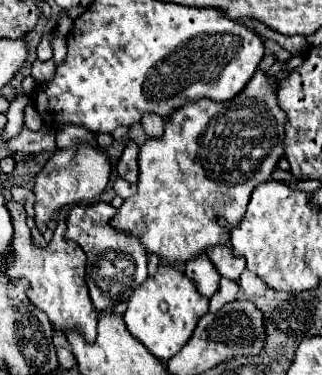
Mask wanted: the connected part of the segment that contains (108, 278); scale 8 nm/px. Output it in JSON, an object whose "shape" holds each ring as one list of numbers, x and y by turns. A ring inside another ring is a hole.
{"shape":[[98,201,90,205,74,205,66,219,66,237,76,241,86,257,86,285,90,289,90,299,98,311,110,309,120,301,126,301,130,293,148,277,146,269,146,249,142,249,140,239,128,235,126,231,114,229,110,219,116,215,116,209,110,203]]}

